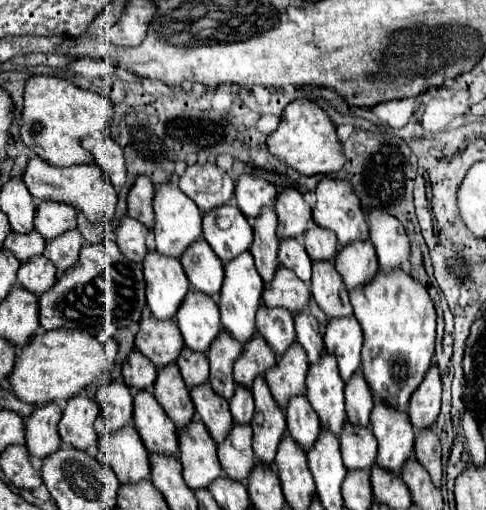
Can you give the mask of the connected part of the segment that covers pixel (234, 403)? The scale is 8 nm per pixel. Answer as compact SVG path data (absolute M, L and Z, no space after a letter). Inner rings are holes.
M236 386L236 392L230 400L230 412L232 412L234 422L250 424L252 414L254 414L254 400L252 400L252 392L248 388Z

